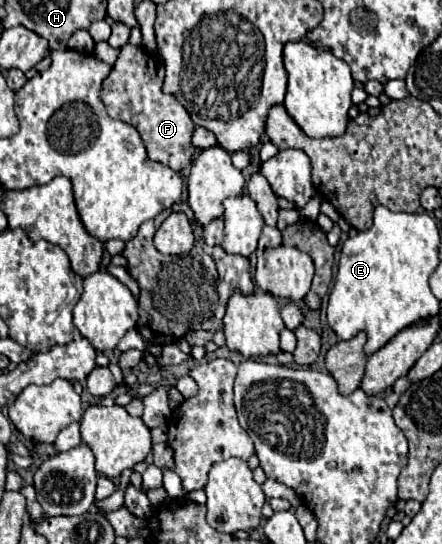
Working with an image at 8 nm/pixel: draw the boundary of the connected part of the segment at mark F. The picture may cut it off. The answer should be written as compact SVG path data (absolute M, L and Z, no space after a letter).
M124 45L110 75L102 83L102 101L112 119L126 121L138 129L152 161L182 171L196 151L192 145L194 123L176 97L162 93L163 79L158 77L157 69L156 58L144 51L144 47Z

